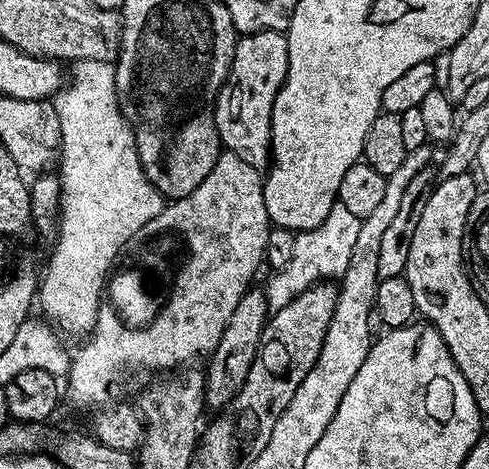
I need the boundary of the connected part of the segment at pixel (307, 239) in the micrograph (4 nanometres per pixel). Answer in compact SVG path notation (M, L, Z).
M337 203L328 211L328 219L320 223L320 227L309 229L296 236L296 247L292 251L292 259L288 267L271 272L264 284L264 304L267 310L288 307L296 295L308 291L314 285L327 279L340 279L348 267L348 259L352 259L352 250L362 226L362 218L352 215L348 207Z

